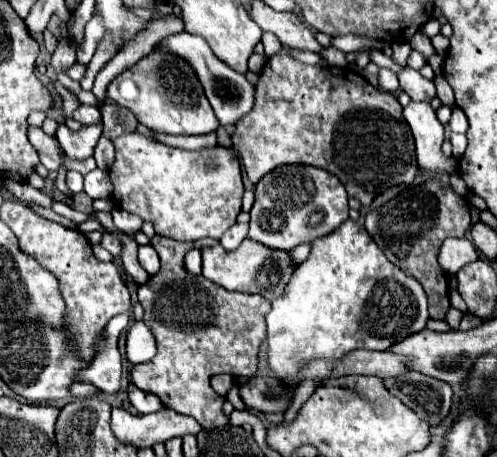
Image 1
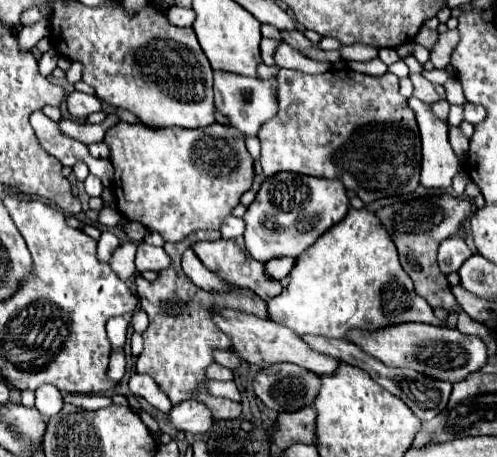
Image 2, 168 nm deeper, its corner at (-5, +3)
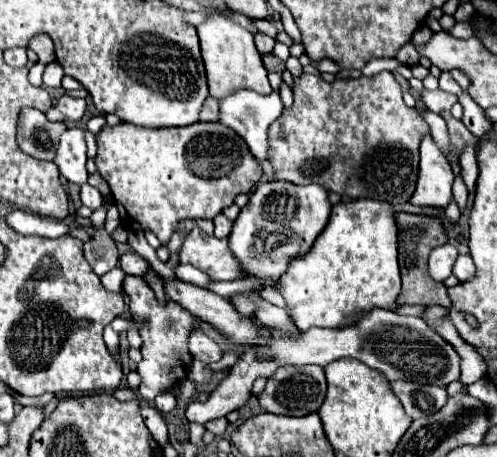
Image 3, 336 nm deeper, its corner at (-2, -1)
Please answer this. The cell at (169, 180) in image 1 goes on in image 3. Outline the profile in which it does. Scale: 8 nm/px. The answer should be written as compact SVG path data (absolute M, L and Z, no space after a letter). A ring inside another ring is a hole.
M118 123L116 127L106 125L96 135L96 141L98 141L98 155L94 161L98 173L104 175L104 179L110 185L112 199L120 211L122 227L130 231L152 231L162 245L170 241L180 221L214 219L224 207L234 203L236 195L250 193L250 189L262 177L262 169L256 163L254 155L250 153L248 145L244 145L244 139L240 139L232 129L228 133L228 127L220 123L194 123L188 127L170 127L170 129L146 129L134 127L130 123ZM226 145L230 145L228 155L218 153L218 149L224 149Z

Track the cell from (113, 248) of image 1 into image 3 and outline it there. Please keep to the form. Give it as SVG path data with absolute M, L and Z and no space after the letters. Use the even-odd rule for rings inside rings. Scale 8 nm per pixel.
M105 198L101 208L93 212L90 217L92 239L88 243L84 243L84 257L92 265L96 275L104 275L110 269L114 269L118 265L118 257L120 257L116 251L114 239L104 231L105 218L111 203L110 199Z

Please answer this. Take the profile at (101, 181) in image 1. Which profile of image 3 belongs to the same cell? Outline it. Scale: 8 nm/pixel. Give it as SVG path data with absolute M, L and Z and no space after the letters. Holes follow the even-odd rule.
M88 183L82 185L80 197L82 197L82 205L86 205L86 207L90 207L90 209L98 209L98 207L102 205L102 193L100 193L96 187L88 185Z

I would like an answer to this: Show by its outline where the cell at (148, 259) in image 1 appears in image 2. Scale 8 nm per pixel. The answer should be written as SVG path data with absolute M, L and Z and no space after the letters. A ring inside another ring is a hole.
M139 243L137 245L137 255L135 255L135 265L137 271L163 271L167 269L167 265L171 263L171 259L167 257L163 247L153 247L147 243Z

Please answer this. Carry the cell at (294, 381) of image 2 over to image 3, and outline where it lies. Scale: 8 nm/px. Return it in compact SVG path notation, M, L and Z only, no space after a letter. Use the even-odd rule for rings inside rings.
M284 365L268 379L266 389L258 395L260 407L276 415L308 415L320 409L326 397L326 379L324 369L318 365Z

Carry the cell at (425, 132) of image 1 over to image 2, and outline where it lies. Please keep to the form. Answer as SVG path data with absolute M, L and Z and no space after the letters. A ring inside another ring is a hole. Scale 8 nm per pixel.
M411 97L409 107L417 115L421 131L421 185L427 189L447 189L459 171L457 157L447 141L447 123L431 115L429 105Z

